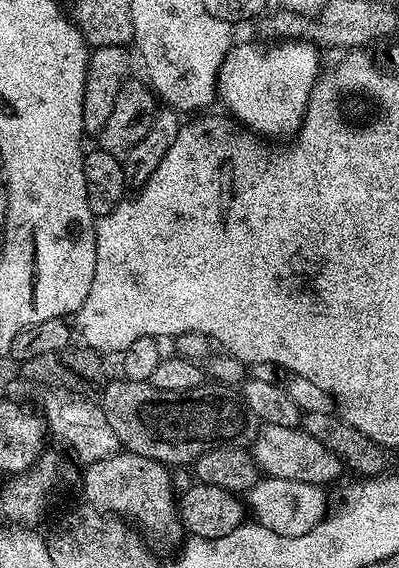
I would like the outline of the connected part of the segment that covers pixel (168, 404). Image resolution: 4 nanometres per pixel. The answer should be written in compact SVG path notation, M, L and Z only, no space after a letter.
M125 377L117 378L111 378L103 386L100 392L100 406L104 417L108 417L108 425L112 425L112 433L116 433L119 444L125 450L136 453L140 457L148 457L177 469L181 463L193 464L199 455L208 453L212 449L229 446L249 448L254 438L258 436L259 420L247 411L246 404L241 398L235 392L233 395L230 392L233 390L225 386L206 385L184 393L164 393L164 389L156 389L148 381L141 383Z

